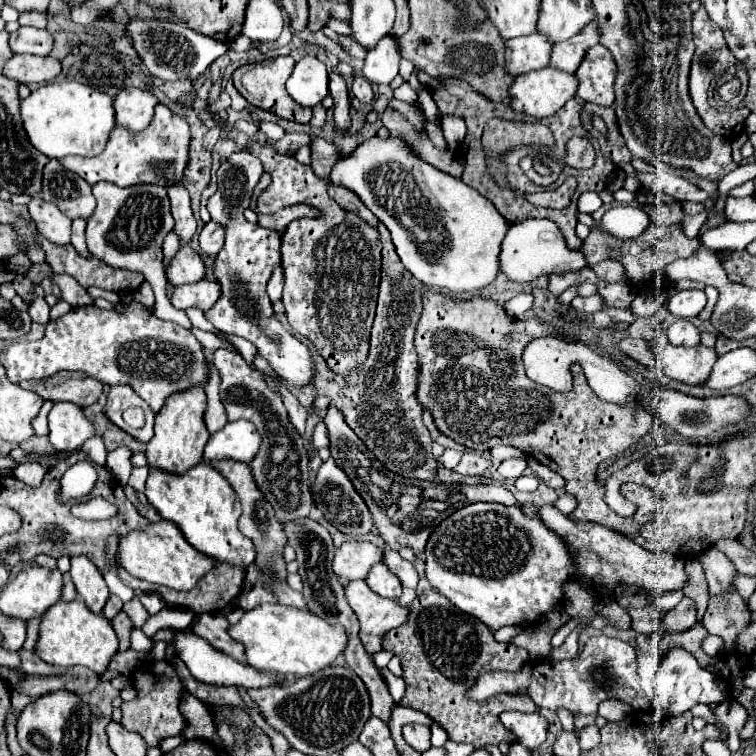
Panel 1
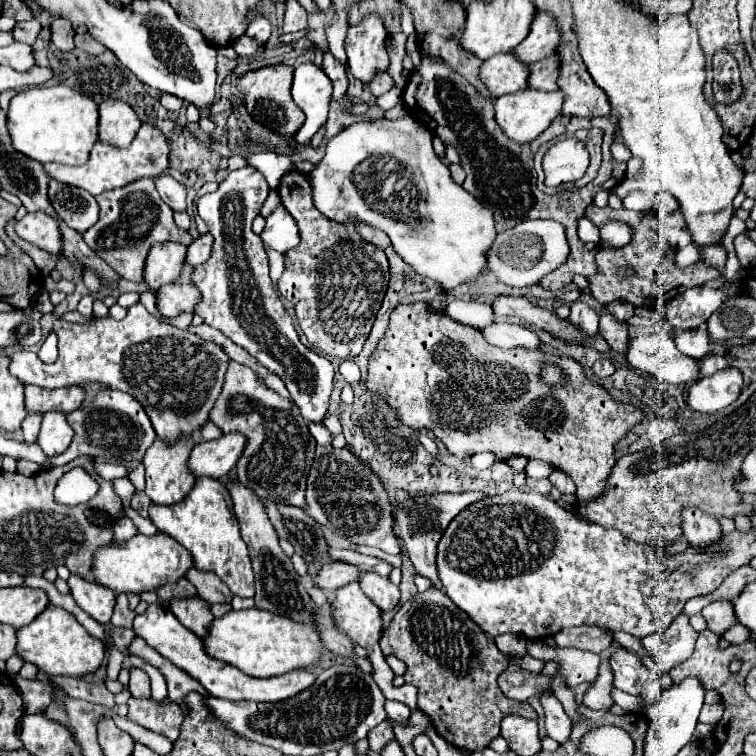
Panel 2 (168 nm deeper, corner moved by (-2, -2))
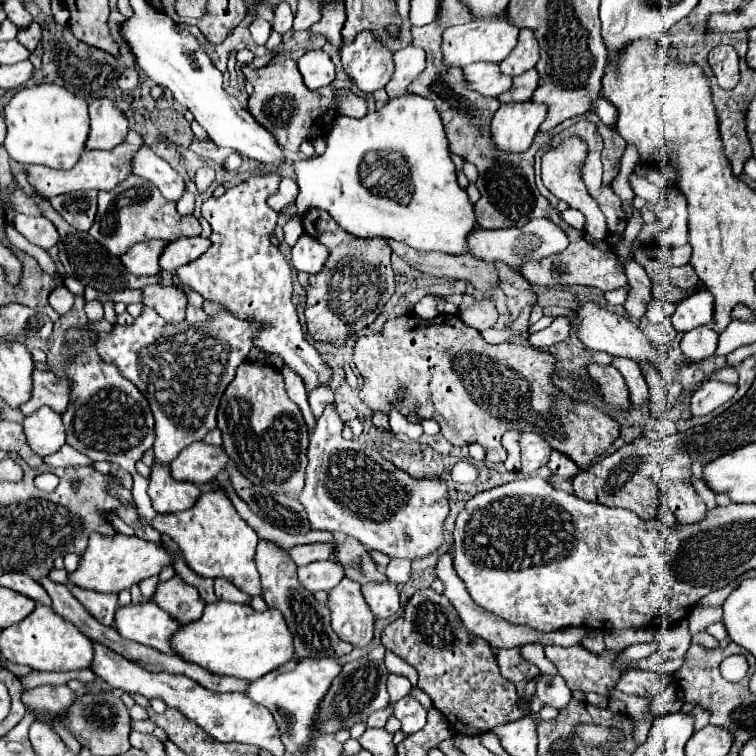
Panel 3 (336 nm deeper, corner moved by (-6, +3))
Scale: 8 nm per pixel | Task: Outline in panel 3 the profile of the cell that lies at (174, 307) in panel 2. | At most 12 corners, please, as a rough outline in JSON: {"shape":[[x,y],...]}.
{"shape":[[145,286],[143,304],[167,322],[185,320],[187,294],[171,286]]}

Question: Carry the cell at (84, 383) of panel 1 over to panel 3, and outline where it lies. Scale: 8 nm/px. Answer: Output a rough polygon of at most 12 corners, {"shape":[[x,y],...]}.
{"shape":[[33,372],[31,400],[21,406],[31,416],[41,406],[65,412],[71,382],[53,372]]}

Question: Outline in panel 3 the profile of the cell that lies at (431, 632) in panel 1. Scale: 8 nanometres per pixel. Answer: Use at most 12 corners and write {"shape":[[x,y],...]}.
{"shape":[[415,592],[381,642],[453,734],[527,716],[491,644]]}

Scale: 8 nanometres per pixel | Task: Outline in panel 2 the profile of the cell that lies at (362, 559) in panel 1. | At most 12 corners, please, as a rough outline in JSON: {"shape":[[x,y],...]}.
{"shape":[[325,563],[313,585],[325,591],[357,581],[361,571],[349,563]]}

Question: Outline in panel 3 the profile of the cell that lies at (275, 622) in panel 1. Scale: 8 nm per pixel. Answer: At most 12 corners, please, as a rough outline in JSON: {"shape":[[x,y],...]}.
{"shape":[[223,600],[173,648],[213,674],[257,680],[295,658],[279,610]]}

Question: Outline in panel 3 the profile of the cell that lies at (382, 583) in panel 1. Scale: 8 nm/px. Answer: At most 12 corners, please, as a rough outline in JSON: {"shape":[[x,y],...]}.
{"shape":[[369,582],[361,592],[375,618],[399,610],[395,582]]}

